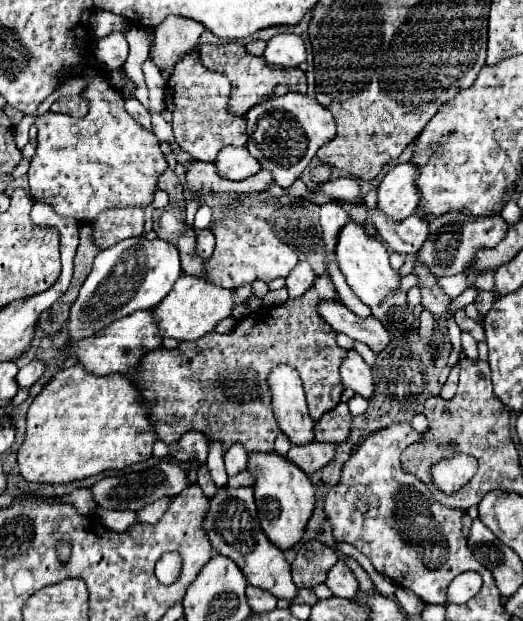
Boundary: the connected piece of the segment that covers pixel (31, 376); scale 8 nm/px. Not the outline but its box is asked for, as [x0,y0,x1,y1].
[18,363,44,389]

